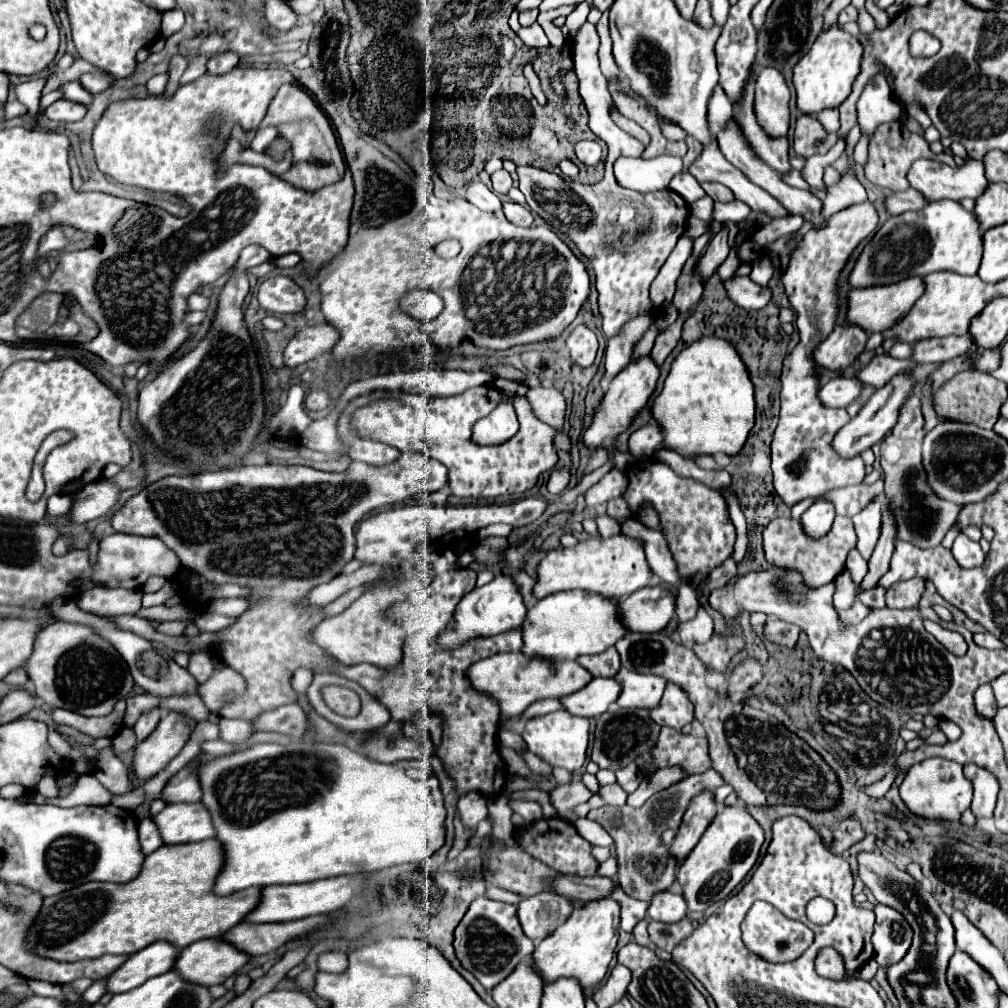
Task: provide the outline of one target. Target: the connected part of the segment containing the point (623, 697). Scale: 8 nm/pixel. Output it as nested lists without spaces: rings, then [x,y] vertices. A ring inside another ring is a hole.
[[[620,670],[616,680],[622,682],[622,692],[616,704],[620,708],[656,708],[666,688],[666,680],[654,674],[636,674],[628,670]]]

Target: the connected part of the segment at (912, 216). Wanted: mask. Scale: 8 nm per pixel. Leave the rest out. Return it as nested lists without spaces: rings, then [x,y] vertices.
[[[940,200],[928,204],[920,212],[904,212],[886,220],[862,250],[852,274],[854,288],[876,284],[894,284],[910,276],[926,276],[936,270],[952,270],[956,274],[974,276],[982,260],[982,230],[976,214],[964,210],[958,202]]]

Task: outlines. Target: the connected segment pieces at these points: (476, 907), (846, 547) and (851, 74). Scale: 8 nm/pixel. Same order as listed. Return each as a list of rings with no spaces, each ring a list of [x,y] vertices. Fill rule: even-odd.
[[[482,896],[470,904],[462,922],[456,926],[454,952],[456,952],[456,958],[460,960],[460,964],[468,972],[472,972],[486,990],[492,990],[524,958],[528,958],[534,952],[534,944],[522,932],[522,926],[516,916],[516,906],[496,902],[496,900]]]
[[[838,516],[834,520],[832,528],[820,538],[810,538],[804,532],[802,524],[792,518],[772,520],[764,528],[764,550],[766,550],[768,564],[770,566],[792,566],[794,570],[800,570],[800,574],[804,576],[808,586],[824,586],[824,584],[832,582],[844,570],[846,556],[852,548],[856,548],[856,540],[858,538],[856,538],[852,520],[842,518],[842,516]]]
[[[838,26],[822,32],[814,46],[800,58],[792,70],[792,84],[796,90],[796,106],[802,114],[818,114],[826,108],[838,108],[852,92],[852,82],[860,72],[862,46],[850,34],[844,34]]]

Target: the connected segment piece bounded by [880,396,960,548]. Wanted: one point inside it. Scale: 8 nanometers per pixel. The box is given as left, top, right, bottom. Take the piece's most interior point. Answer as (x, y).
(922, 518)

